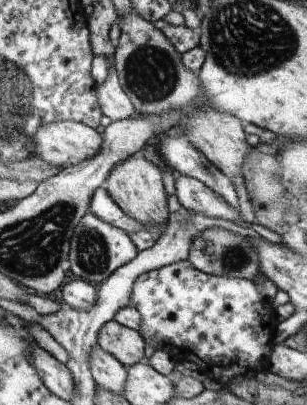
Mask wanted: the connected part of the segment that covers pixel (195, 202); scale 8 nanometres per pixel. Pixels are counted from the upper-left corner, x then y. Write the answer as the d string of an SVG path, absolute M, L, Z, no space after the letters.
M180 175L174 181L175 194L183 208L217 219L241 220L239 209L231 207L224 199L194 177Z

